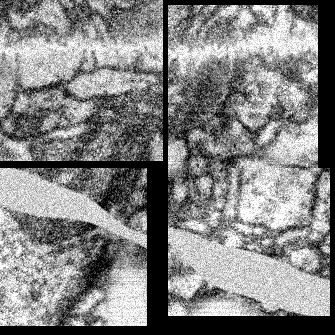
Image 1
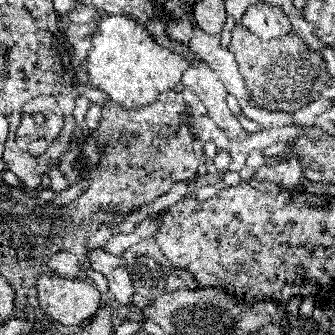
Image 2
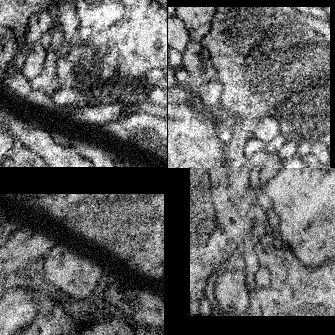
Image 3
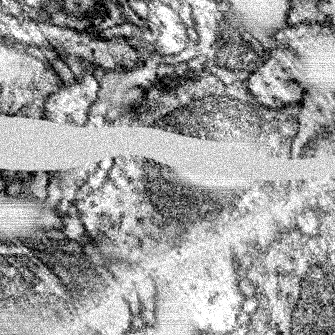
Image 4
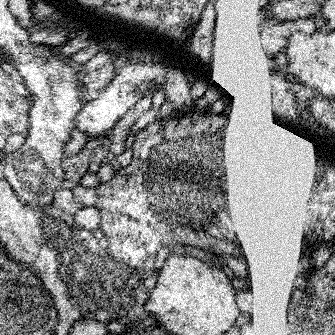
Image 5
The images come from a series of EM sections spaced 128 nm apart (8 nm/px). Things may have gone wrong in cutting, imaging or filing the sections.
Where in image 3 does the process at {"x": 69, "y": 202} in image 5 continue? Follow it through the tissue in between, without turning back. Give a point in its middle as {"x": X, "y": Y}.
{"x": 267, "y": 129}

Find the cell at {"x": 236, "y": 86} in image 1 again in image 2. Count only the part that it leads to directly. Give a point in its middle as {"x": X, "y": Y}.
{"x": 37, "y": 61}

